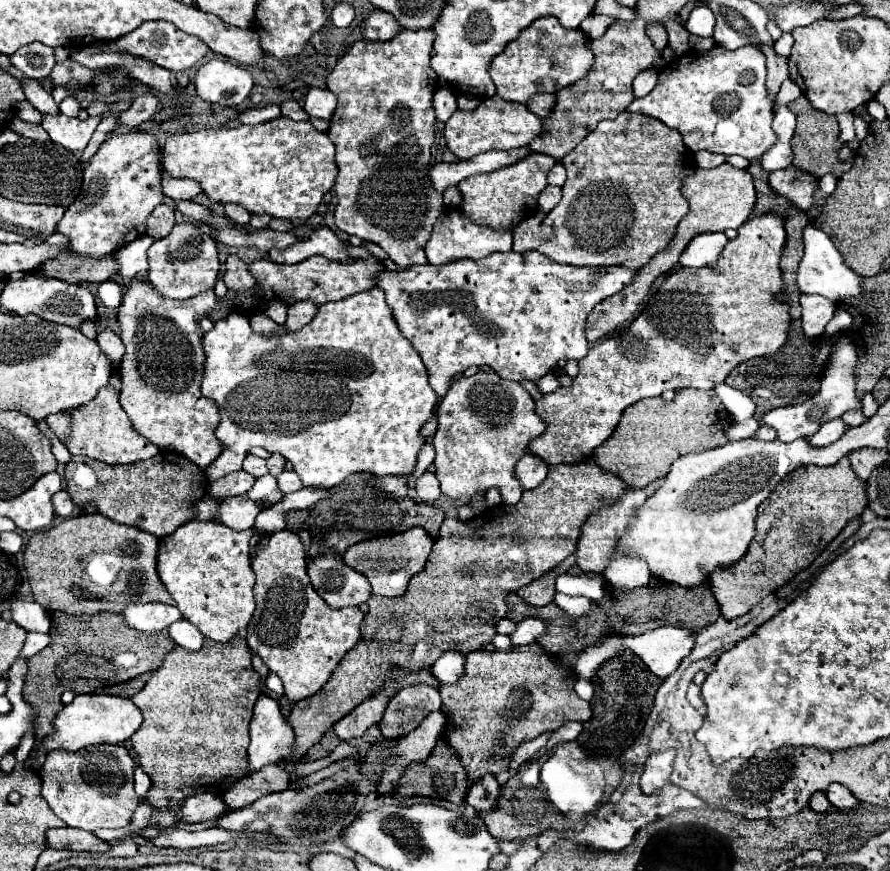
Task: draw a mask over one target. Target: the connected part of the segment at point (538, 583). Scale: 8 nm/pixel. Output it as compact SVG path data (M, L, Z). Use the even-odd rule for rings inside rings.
M575 555L567 557L567 559L561 561L553 571L547 571L543 577L535 579L533 583L521 587L521 589L517 591L517 595L519 595L525 603L529 603L529 605L533 605L533 607L549 605L549 603L553 601L553 595L555 595L555 579L557 579L559 575L567 573L571 565L575 565Z

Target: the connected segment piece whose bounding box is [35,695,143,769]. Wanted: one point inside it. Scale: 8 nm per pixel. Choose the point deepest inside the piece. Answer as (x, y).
(90, 719)

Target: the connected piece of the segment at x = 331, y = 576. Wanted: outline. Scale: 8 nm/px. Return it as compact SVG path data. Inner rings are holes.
M327 553L307 561L307 575L315 591L333 609L357 607L365 603L371 595L369 581L349 569L341 557L331 557Z

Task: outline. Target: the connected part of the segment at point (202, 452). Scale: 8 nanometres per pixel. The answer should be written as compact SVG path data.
M133 281L127 293L123 295L121 307L117 311L121 341L125 345L125 355L117 365L117 373L121 379L119 403L125 409L133 429L149 439L159 449L173 449L187 457L197 467L205 469L213 463L223 451L223 443L215 437L215 429L219 427L219 409L213 399L207 399L199 385L205 369L205 351L201 345L203 329L199 325L199 316L210 313L213 303L217 305L217 297L213 289L187 300L165 299L147 283Z

